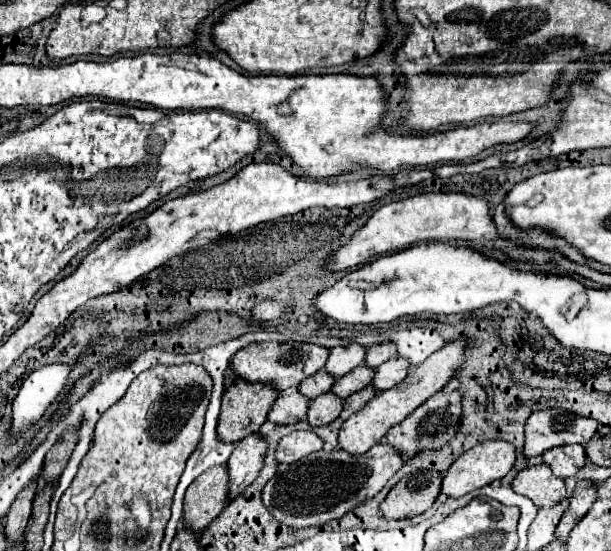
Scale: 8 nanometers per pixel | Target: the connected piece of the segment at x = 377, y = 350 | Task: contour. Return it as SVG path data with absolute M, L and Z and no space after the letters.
M379 343L379 345L373 345L373 347L367 349L367 355L365 355L363 363L371 369L377 369L381 363L389 361L393 355L395 355L395 345L393 343Z

